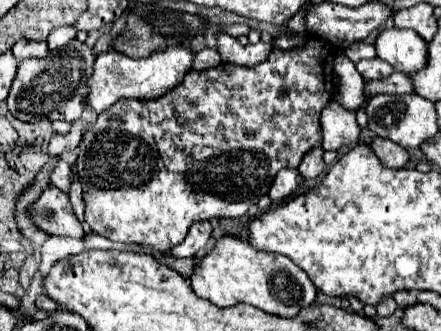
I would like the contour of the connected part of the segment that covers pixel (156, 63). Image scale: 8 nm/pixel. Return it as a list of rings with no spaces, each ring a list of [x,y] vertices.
[[[182,46],[166,48],[164,52],[154,52],[148,58],[128,58],[120,52],[100,54],[94,62],[94,74],[90,80],[88,106],[92,106],[98,114],[108,110],[120,98],[138,98],[138,100],[154,100],[176,88],[182,82],[184,74],[192,68],[192,52]]]

